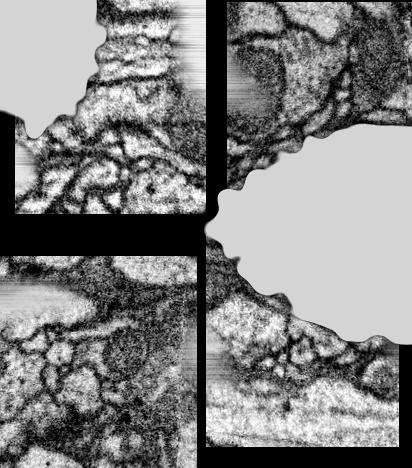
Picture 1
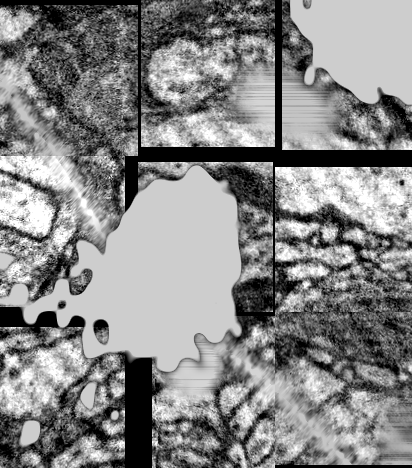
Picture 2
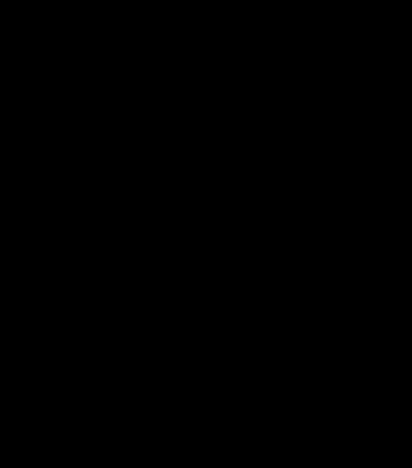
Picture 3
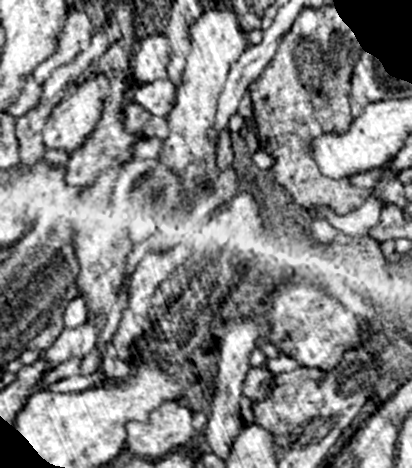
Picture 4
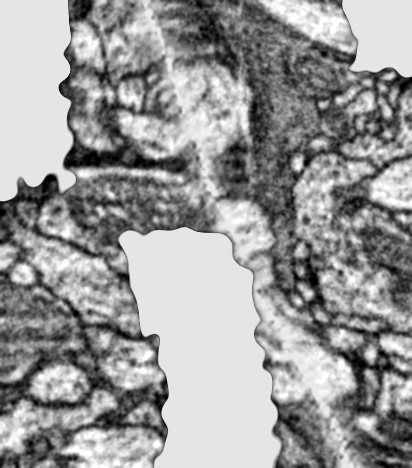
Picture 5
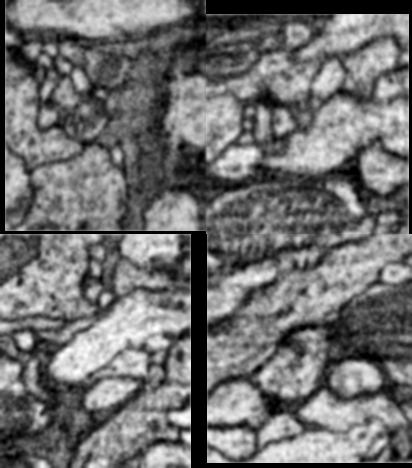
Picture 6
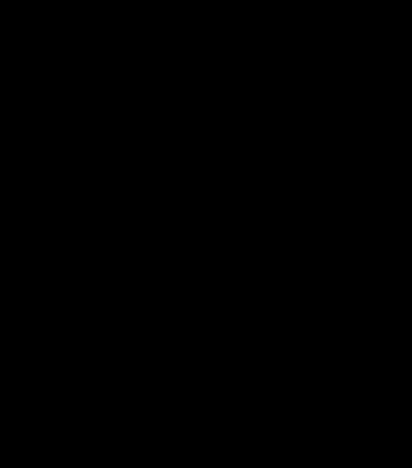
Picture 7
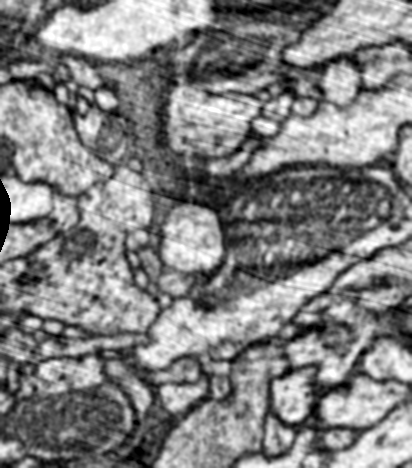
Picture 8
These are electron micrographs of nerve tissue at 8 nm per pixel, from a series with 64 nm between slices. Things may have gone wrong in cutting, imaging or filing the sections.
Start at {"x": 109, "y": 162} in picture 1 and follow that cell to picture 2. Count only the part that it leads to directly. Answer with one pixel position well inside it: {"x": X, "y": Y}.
{"x": 241, "y": 425}

